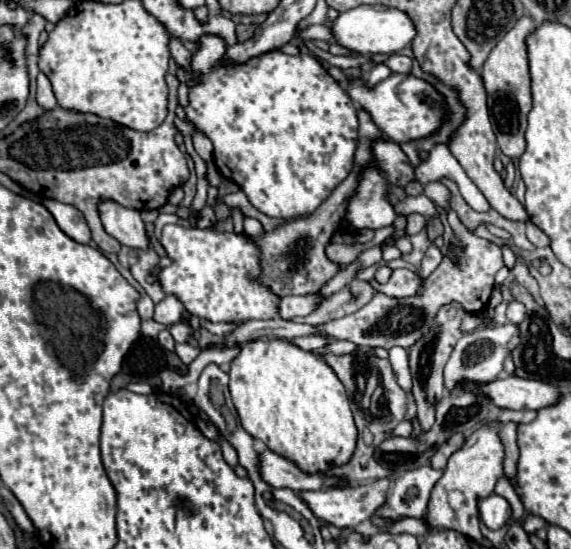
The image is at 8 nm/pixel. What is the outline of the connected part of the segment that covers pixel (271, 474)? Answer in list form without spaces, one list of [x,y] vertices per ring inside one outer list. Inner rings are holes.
[[[265,450],[259,454],[259,472],[269,486],[275,488],[291,488],[295,492],[303,490],[319,490],[323,486],[339,486],[335,478],[327,478],[323,474],[305,474],[291,460]]]

